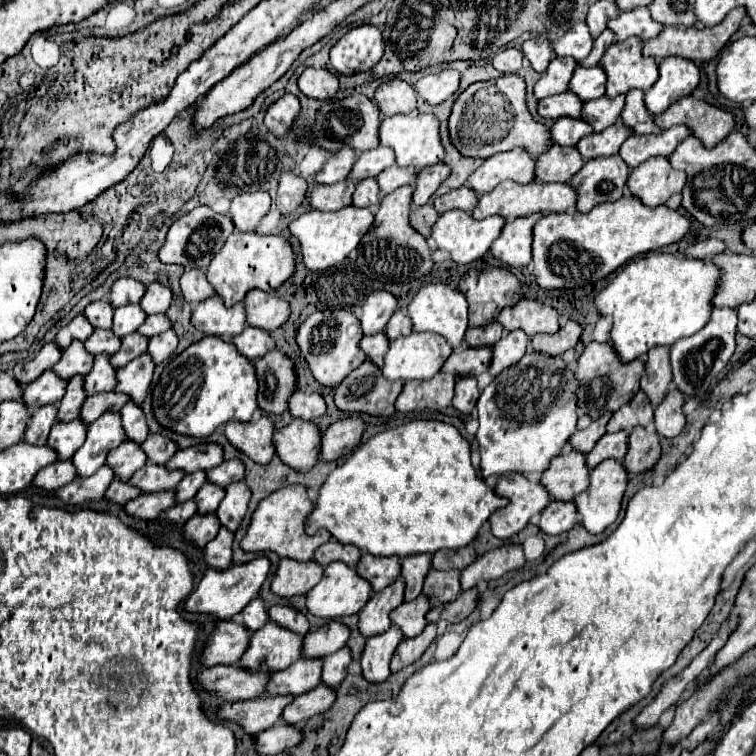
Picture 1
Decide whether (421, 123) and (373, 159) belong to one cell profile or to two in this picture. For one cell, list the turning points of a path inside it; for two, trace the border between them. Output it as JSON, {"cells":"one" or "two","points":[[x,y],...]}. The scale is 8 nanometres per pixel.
{"cells":"two","points":[[381,145],[390,147],[395,152],[395,165]]}

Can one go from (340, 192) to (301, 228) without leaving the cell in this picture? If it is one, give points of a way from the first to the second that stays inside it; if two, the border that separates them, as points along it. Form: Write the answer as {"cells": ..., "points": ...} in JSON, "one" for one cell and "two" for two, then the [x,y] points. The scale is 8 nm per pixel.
{"cells":"two","points":[[311,208],[319,211],[334,211],[341,210],[342,208],[349,206],[351,203]]}

